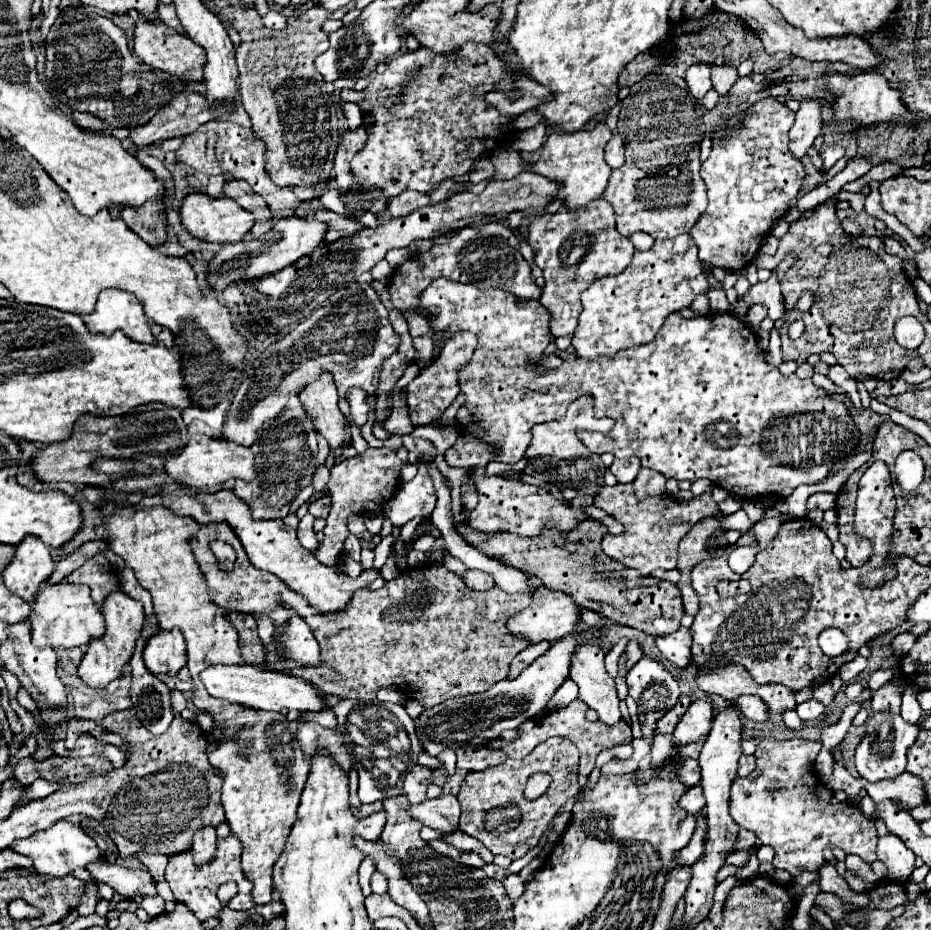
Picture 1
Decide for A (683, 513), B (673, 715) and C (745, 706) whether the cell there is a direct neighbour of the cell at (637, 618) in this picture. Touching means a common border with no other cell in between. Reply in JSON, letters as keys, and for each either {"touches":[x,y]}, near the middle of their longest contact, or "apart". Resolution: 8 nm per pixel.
{"A":{"touches":[612,558]},"B":"apart","C":"apart"}

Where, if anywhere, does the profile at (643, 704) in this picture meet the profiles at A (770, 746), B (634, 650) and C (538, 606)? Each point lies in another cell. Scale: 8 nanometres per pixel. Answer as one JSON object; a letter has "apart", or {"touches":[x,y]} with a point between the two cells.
{"A":"apart","B":{"touches":[636,662]},"C":"apart"}

